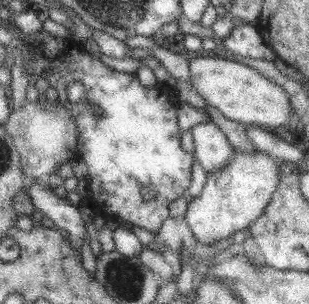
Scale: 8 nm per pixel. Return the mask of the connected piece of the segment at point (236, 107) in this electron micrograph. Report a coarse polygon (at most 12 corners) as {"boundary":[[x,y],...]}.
{"boundary":[[220,55],[188,57],[188,82],[225,119],[285,132],[282,86]]}

